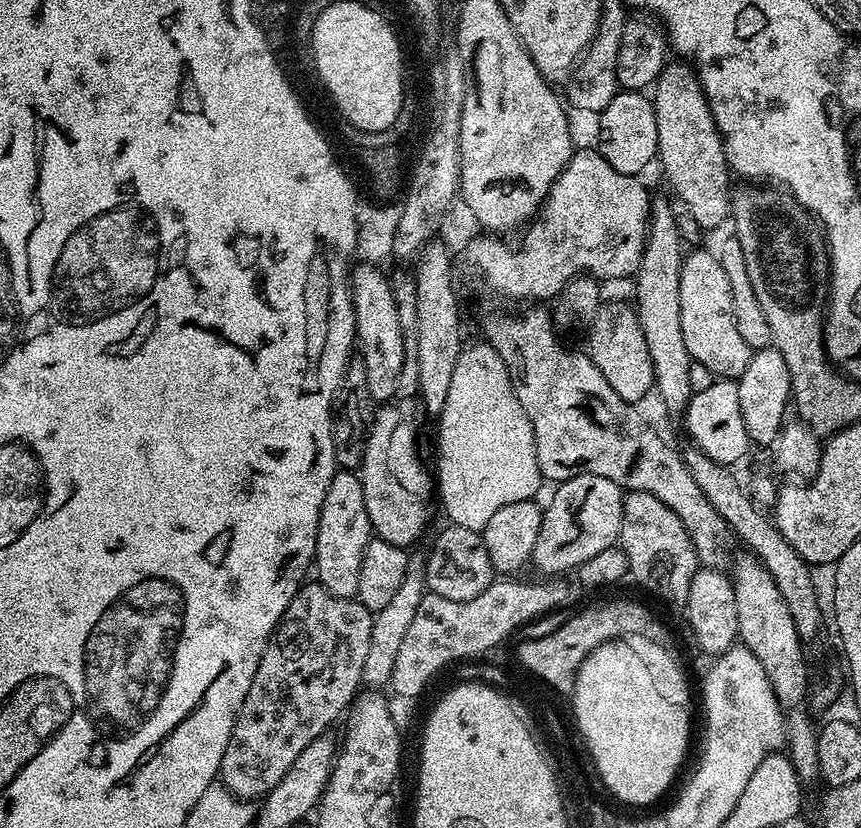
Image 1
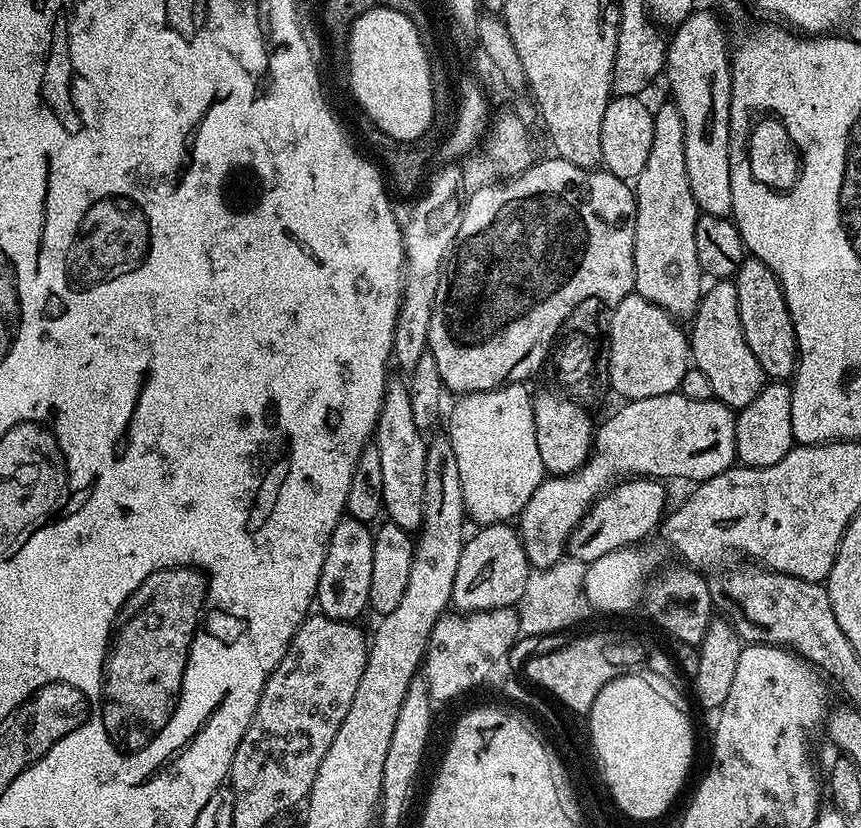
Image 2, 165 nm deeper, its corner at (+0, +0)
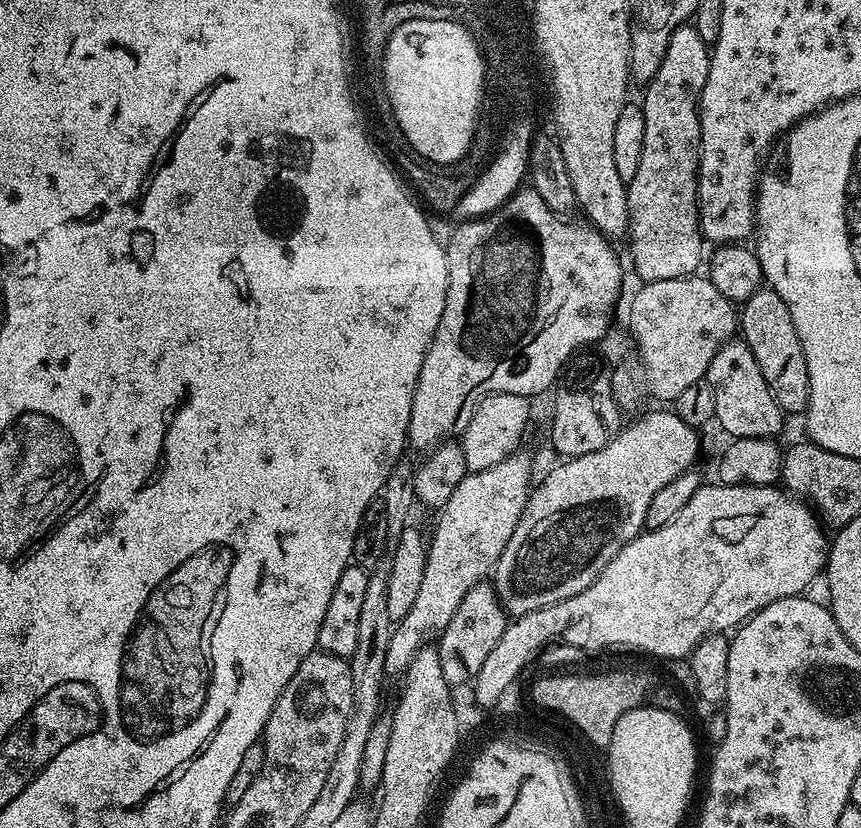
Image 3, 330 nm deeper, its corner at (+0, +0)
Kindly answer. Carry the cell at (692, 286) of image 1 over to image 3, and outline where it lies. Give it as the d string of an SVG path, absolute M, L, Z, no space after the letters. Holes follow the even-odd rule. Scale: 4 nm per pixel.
M733 338L721 346L718 354L714 354L714 362L710 362L706 379L710 386L714 386L715 423L721 424L729 432L729 437L737 440L770 440L779 437L786 414L774 402L774 394L770 394L770 386L766 386L766 378L762 378L762 370L758 370L758 362L754 362L754 354L750 354L750 346L746 346L743 339Z

